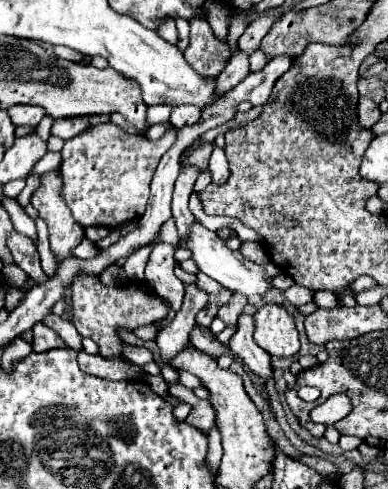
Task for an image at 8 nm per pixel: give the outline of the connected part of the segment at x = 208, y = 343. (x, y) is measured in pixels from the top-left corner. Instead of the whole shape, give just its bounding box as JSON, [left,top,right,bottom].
[190,324,232,358]

